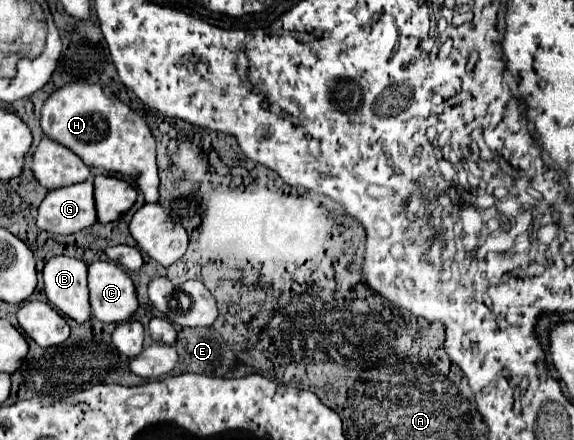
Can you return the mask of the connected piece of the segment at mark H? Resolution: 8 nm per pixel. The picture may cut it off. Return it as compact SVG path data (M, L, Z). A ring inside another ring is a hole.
M70 83L54 91L44 107L40 125L46 137L66 145L88 167L106 169L130 177L138 183L146 203L158 201L158 167L156 167L156 141L148 125L124 105L110 89L90 83Z

